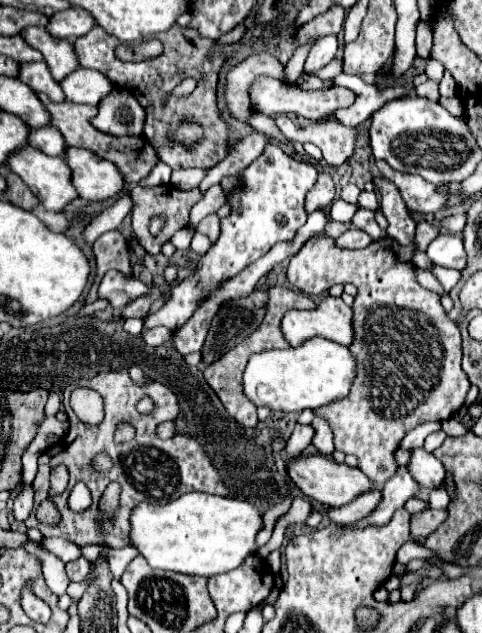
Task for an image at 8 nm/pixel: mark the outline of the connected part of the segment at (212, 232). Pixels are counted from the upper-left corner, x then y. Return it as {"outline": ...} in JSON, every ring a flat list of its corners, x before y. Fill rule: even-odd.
{"outline":[[210,214,210,216,206,216,200,224,198,224,198,228,196,230,200,230,202,234,206,234,210,239,210,242,213,244,216,242,216,238,218,238,218,230,220,230,220,218,216,216,216,214]]}

